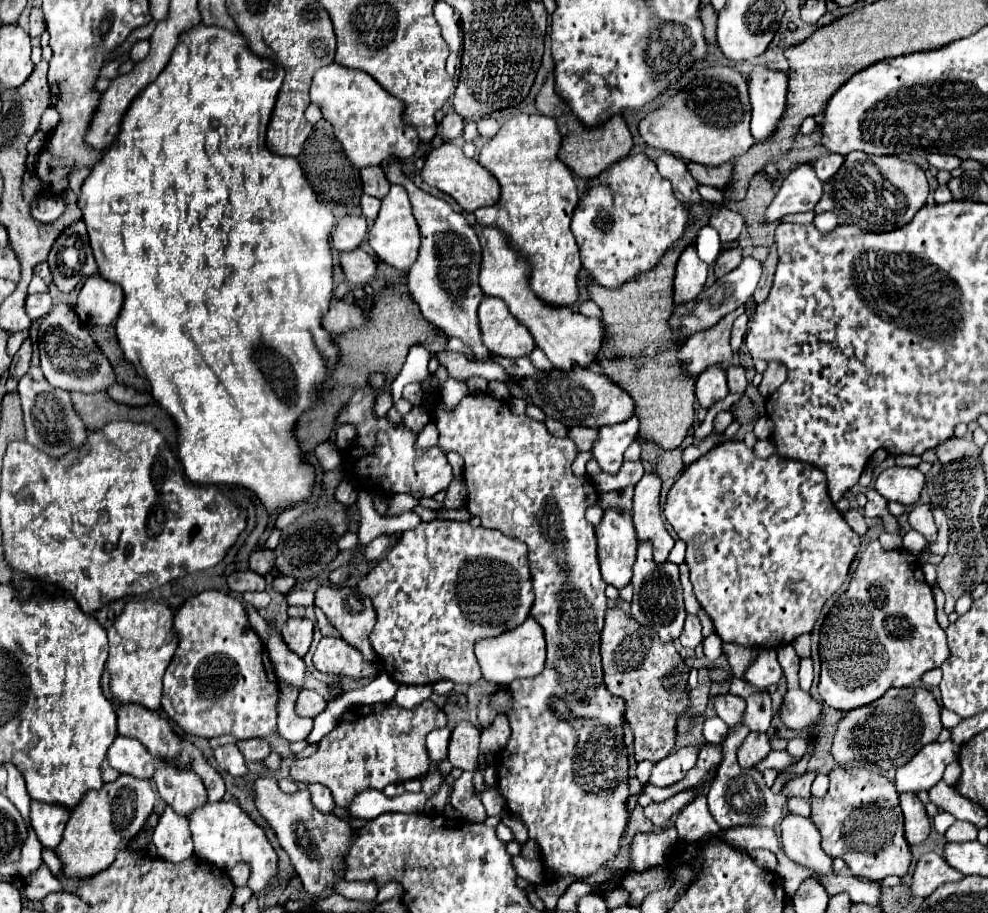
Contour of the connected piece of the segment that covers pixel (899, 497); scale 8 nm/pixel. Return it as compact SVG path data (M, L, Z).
M891 467L885 469L877 481L875 489L887 499L903 505L913 505L925 485L925 475L917 467Z

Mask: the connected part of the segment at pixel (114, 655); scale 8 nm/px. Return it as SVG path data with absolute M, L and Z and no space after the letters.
M161 599L129 601L117 621L109 627L109 659L105 669L111 677L111 691L121 705L139 703L151 711L161 707L163 675L173 659L179 637L173 631L173 609Z

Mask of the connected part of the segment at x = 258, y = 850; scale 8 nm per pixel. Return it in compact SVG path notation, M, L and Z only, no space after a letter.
M217 801L217 803L205 803L197 807L189 815L189 827L193 833L195 843L195 855L203 857L211 865L229 871L233 865L245 861L251 865L251 875L247 881L247 887L257 895L267 887L267 881L277 875L277 855L271 847L271 843L265 837L265 831L255 825L237 803L231 801Z

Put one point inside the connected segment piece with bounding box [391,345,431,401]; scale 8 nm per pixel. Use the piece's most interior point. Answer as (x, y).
(415, 369)

